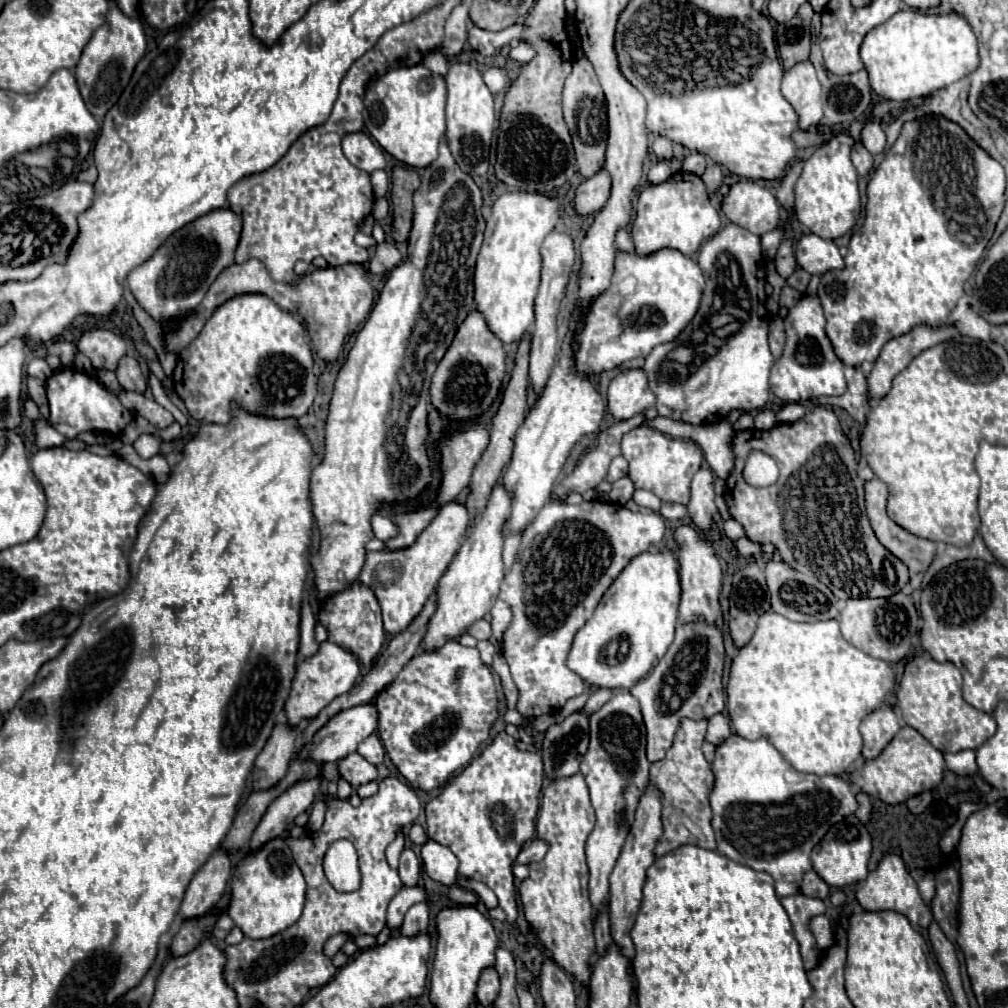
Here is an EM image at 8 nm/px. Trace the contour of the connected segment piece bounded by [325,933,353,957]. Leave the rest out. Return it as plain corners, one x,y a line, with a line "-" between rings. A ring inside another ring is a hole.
341,933
341,935
333,935
327,943
325,943
325,955
327,957
333,957
341,947
343,947
343,943
347,941
347,939
351,939
353,935
347,935
347,933

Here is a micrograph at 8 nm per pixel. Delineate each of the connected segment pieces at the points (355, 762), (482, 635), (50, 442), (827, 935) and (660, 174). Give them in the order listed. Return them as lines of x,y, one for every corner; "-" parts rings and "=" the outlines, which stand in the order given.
351,753
339,761
339,775
353,787
359,787
377,779
377,767
365,761
359,753
=
479,619
477,623
467,627
467,633
473,635
475,639
489,639
491,637
491,625
485,619
=
41,415
37,421
33,421
33,431
35,431
35,441
39,447
61,447
65,443
65,437
61,437
=
825,915
813,917
809,929
813,931
813,937
817,939
817,947
819,947
821,953
831,949
831,945
833,945
833,929
831,929
831,923
829,923
829,919
=
673,159
673,161
659,161
659,163
653,165
651,171
647,173
647,181
649,181
651,185
663,183
665,179
669,179
669,175
677,173
679,169
681,169
681,165
679,165
677,159

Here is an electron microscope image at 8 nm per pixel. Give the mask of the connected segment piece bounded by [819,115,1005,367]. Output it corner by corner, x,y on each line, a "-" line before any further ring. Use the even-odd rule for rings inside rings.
925,115
919,119
913,119
909,123
905,123
901,127
901,133
897,137
897,141
893,143
893,147
885,153
885,159
881,161
881,165
873,171
869,183
867,183
867,207
865,207
865,223
861,229
857,229
849,241
847,247
847,255
845,255
845,269
841,271
827,271
825,275
821,275
821,283
819,283
819,299
825,311
825,319
827,319
827,335
833,343
833,349
837,353
837,357
845,363
845,365
861,365
863,361
875,361
879,357
881,347
891,341
893,337
899,337
907,331
911,331
915,325
927,323
933,327
939,327
945,323
945,317
949,317
949,313
953,311
953,307
957,305
959,297
963,295
963,287
965,281
971,277
971,273
977,267
977,261
981,259
995,223
1003,211
1005,205
1005,169
1001,167
1001,163
997,163
983,147
977,147
977,143
973,143
973,139
965,133
965,129
949,119
945,119
943,115

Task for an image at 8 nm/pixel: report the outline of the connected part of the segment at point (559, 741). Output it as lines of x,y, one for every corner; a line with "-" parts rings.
579,709
569,717
565,717
561,723
555,723
545,731
545,737
541,741
545,777
549,781
555,781
555,779
563,779
579,773
579,761
585,755
587,747
589,747
589,715
583,709

